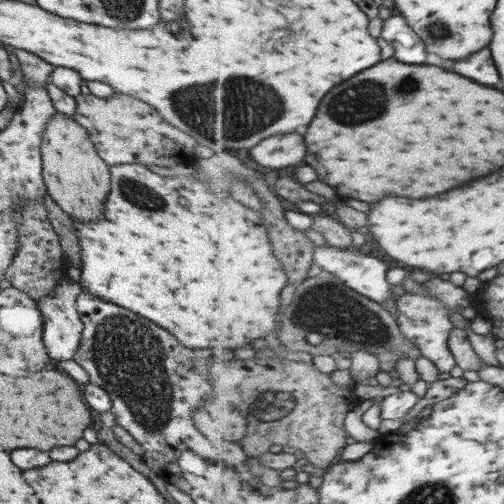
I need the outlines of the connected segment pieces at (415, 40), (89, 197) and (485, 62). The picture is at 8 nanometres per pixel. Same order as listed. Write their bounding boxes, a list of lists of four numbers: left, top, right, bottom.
[[384,13,428,64],[41,113,110,220],[454,48,502,86]]

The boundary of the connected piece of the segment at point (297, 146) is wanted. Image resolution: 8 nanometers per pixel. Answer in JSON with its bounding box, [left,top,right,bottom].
[250,134,308,169]

